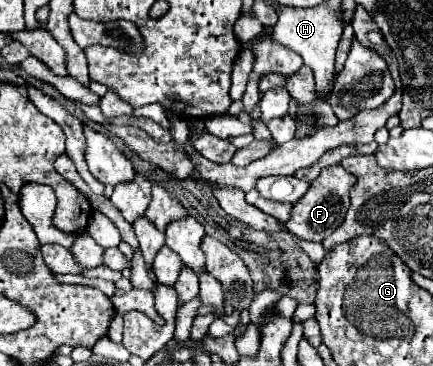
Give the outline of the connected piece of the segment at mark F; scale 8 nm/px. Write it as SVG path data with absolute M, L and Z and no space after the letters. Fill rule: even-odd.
M342 166L322 168L318 178L314 178L314 182L310 182L308 192L298 202L294 202L290 220L284 224L284 228L302 240L322 242L342 224L342 218L346 216L346 210L350 206L348 192L354 182L356 182L356 178L350 172L346 172Z

